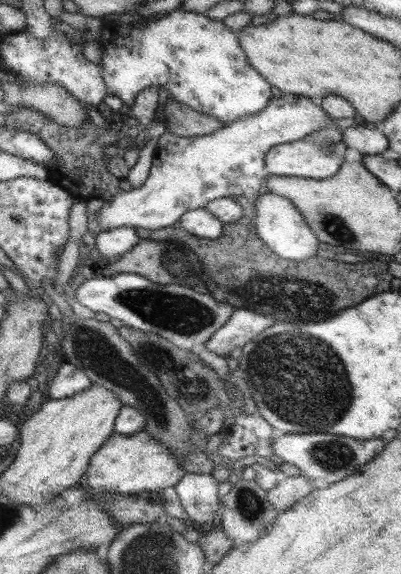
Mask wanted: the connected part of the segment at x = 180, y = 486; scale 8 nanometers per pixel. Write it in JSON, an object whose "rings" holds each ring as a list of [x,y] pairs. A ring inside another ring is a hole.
{"rings":[[[184,473],[174,485],[175,493],[187,514],[189,523],[203,523],[216,517],[215,511],[219,509],[217,483],[211,474]]]}

